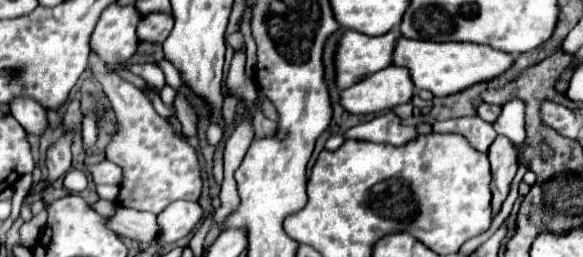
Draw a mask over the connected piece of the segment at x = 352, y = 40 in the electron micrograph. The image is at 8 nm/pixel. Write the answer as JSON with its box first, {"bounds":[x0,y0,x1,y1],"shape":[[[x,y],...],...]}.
{"bounds":[334,30,398,90],"shape":[[[346,30],[340,36],[334,54],[336,86],[344,90],[358,80],[390,66],[390,56],[398,36],[398,30],[390,30],[388,34],[374,38],[354,30]]]}

